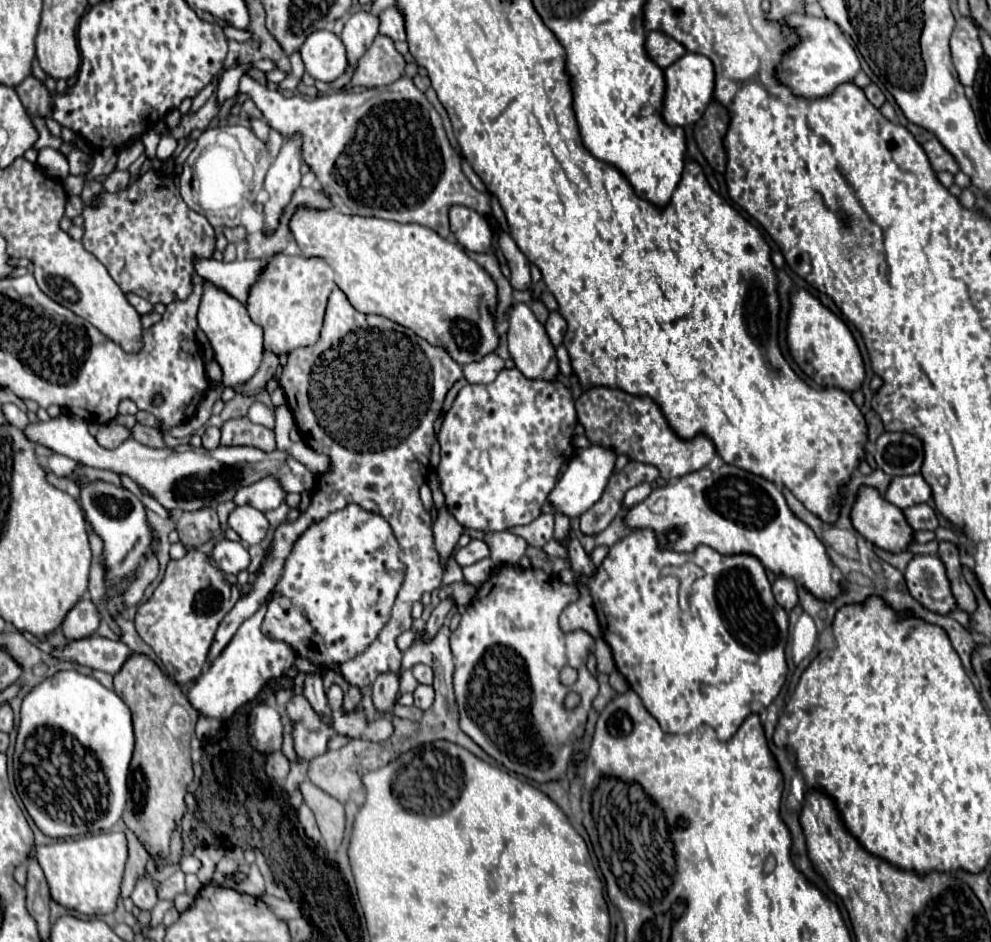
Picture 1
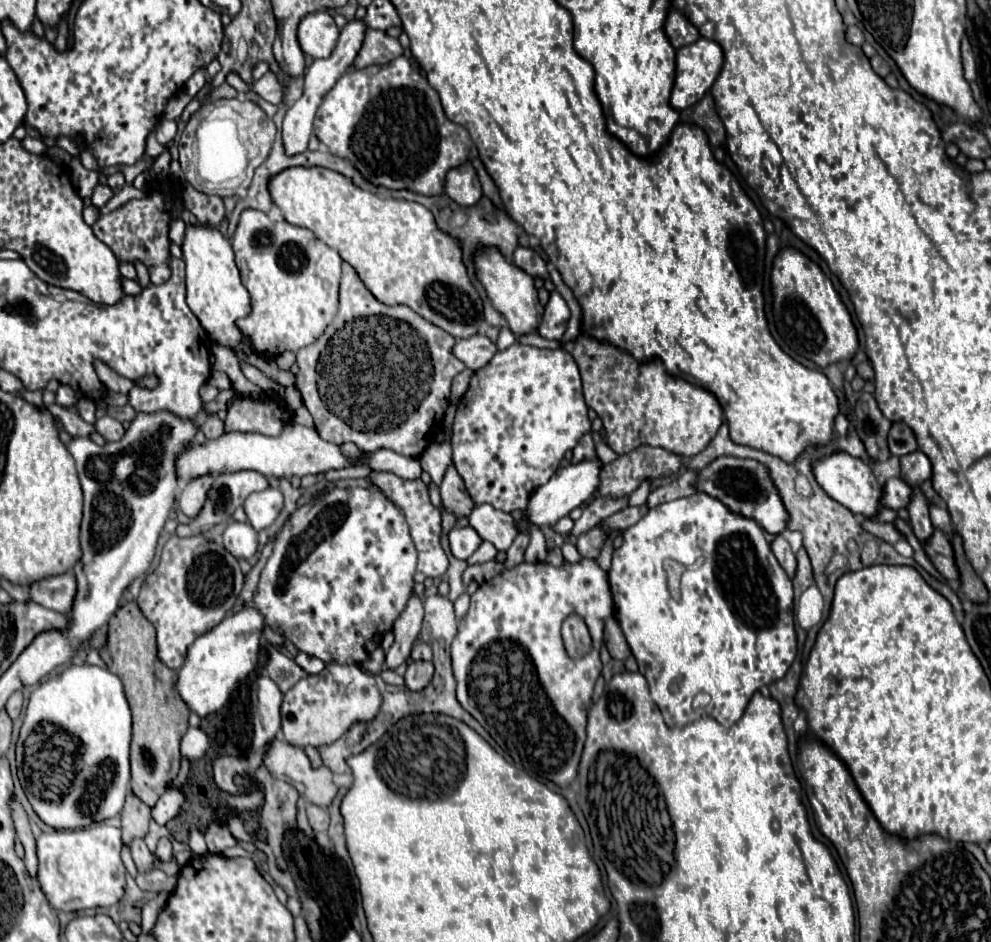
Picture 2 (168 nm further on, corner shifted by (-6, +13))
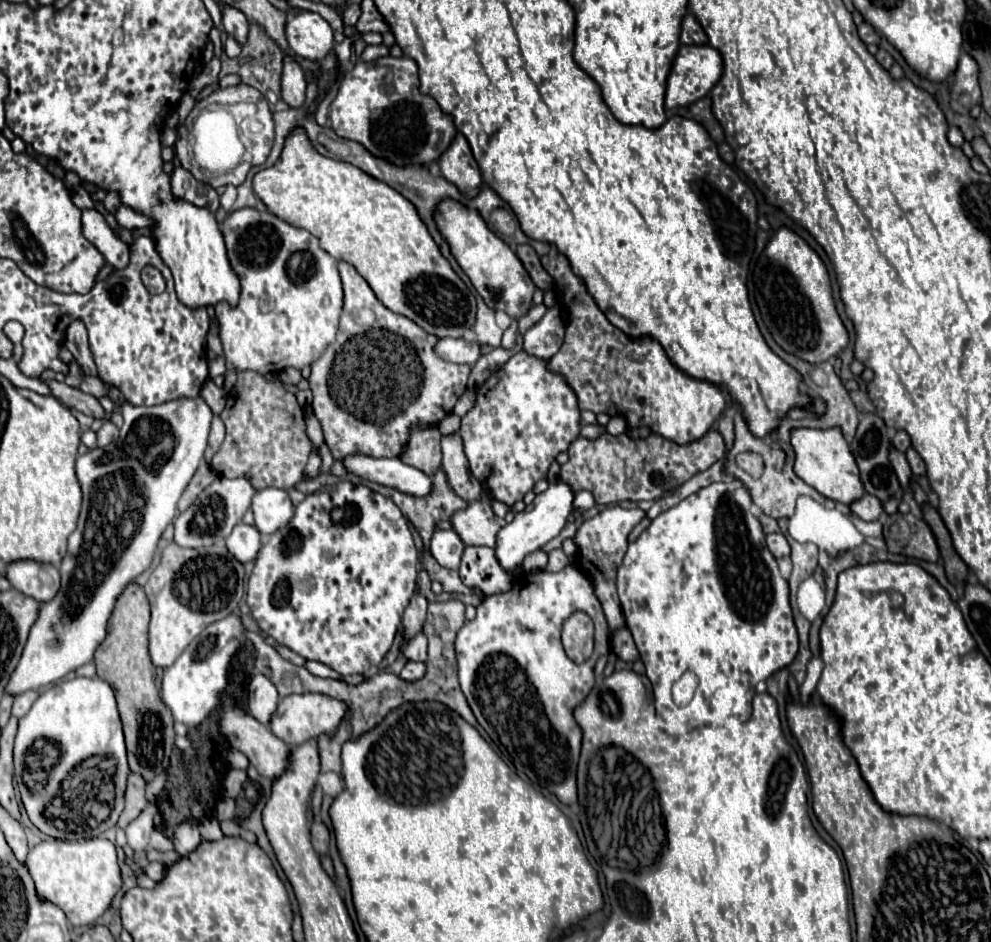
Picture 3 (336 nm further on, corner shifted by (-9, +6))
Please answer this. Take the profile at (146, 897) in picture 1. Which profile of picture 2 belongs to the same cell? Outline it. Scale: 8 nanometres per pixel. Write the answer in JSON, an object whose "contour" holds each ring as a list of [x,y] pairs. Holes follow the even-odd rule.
{"contour":[[[133,840],[131,856],[133,856],[139,872],[151,872],[155,868],[155,856],[149,852],[149,848],[143,840]]]}

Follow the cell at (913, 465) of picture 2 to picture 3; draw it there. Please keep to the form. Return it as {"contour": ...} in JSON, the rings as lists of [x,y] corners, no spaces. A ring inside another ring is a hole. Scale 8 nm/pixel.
{"contour":[[[910,447],[910,449],[906,451],[906,459],[908,459],[908,465],[910,465],[910,469],[912,469],[914,475],[924,475],[924,473],[926,473],[926,465],[924,465],[922,457],[916,453],[914,447]]]}

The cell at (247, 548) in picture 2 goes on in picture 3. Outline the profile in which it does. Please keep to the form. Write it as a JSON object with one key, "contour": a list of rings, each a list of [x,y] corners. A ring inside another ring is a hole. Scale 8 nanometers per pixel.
{"contour":[[[240,523],[232,529],[232,533],[226,539],[226,547],[228,551],[240,561],[240,563],[248,563],[254,561],[258,551],[260,551],[260,533],[256,527]]]}

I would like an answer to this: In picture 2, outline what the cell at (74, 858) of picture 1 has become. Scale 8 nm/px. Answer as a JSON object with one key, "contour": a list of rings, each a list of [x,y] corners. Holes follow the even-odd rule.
{"contour":[[[93,822],[81,830],[55,830],[37,838],[39,884],[53,908],[73,912],[107,908],[123,898],[125,866],[121,860],[121,828]]]}

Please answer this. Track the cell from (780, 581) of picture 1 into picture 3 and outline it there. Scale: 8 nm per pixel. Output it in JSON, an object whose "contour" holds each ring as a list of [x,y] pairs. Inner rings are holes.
{"contour":[[[768,533],[766,535],[766,547],[772,551],[774,557],[790,555],[790,545],[782,533]]]}

